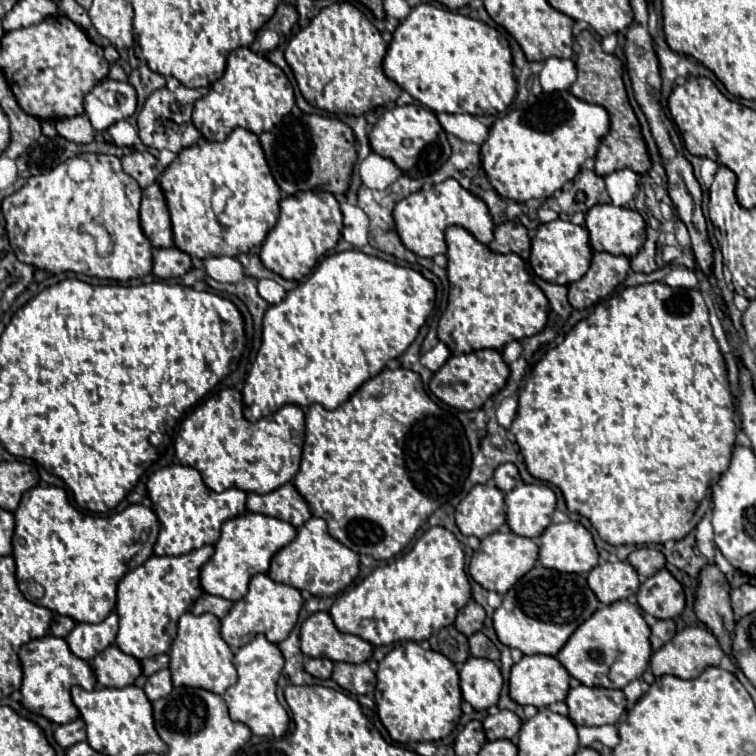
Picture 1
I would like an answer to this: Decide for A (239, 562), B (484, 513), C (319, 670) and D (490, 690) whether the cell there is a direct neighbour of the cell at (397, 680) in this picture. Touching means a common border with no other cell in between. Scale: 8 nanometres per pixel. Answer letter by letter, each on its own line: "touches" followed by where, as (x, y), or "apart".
A: apart
B: apart
C: apart
D: touches (459, 684)

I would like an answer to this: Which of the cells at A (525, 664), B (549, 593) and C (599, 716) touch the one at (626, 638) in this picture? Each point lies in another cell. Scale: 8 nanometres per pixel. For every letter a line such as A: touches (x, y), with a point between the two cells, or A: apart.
A: touches (562, 666)
B: touches (576, 629)
C: touches (601, 687)

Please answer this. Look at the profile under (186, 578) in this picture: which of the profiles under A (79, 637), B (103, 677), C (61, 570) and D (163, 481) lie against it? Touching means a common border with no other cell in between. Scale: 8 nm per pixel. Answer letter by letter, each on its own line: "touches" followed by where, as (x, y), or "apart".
A: touches (117, 625)
B: touches (126, 653)
C: touches (124, 575)
D: touches (184, 553)

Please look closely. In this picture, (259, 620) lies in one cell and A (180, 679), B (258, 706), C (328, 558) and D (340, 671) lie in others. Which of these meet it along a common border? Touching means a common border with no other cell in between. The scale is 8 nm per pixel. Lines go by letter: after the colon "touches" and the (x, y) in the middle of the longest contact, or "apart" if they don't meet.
A: touches (222, 637)
B: touches (254, 637)
C: touches (285, 584)
D: apart

